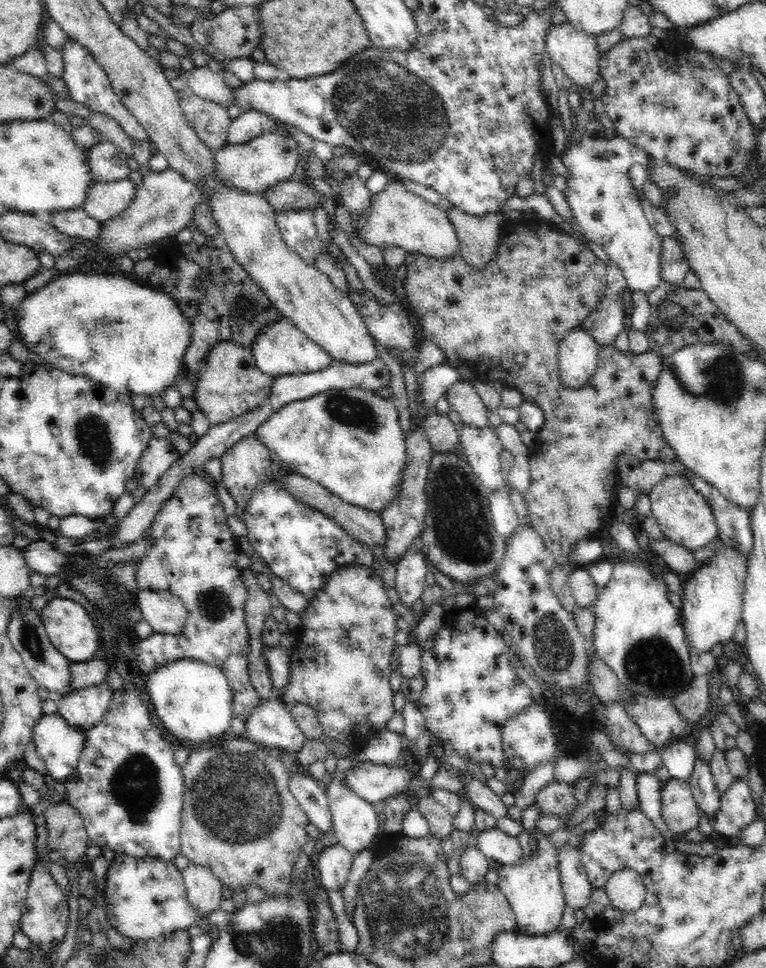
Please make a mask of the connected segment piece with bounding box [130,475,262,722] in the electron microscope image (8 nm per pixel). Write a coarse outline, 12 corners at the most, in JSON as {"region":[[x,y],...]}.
{"region":[[186,478],[148,532],[139,586],[179,596],[177,635],[135,646],[145,675],[180,659],[249,679],[247,588],[216,486]]}

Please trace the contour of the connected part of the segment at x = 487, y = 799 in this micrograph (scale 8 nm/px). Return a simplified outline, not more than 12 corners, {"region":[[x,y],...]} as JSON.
{"region":[[470,773],[463,790],[477,808],[496,819],[507,816],[507,806]]}

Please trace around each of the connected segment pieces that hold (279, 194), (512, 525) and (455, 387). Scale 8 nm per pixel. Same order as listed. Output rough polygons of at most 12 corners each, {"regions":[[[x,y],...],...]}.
{"regions":[[[286,179],[261,193],[276,211],[313,212],[322,195]],[[508,491],[489,494],[493,526],[507,543],[520,522]],[[456,381],[445,392],[462,423],[490,426],[486,405],[472,383]]]}

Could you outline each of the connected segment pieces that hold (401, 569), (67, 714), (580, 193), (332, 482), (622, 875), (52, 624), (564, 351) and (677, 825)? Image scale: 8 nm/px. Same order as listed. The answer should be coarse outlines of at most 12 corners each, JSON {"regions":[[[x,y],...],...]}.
{"regions":[[[418,538],[397,564],[395,589],[409,610],[427,586]],[[106,681],[72,690],[57,714],[87,731],[102,720],[114,691]],[[592,137],[560,156],[582,233],[628,288],[662,282],[661,243],[628,177],[648,155]],[[361,388],[286,403],[255,437],[380,515],[409,462],[398,410]],[[629,867],[604,888],[611,905],[633,912],[644,904],[643,878]],[[52,598],[40,612],[71,662],[94,659],[98,629],[80,603]],[[578,326],[560,342],[557,378],[586,386],[598,343]],[[661,783],[662,818],[678,835],[697,828],[701,809],[688,783]]]}

